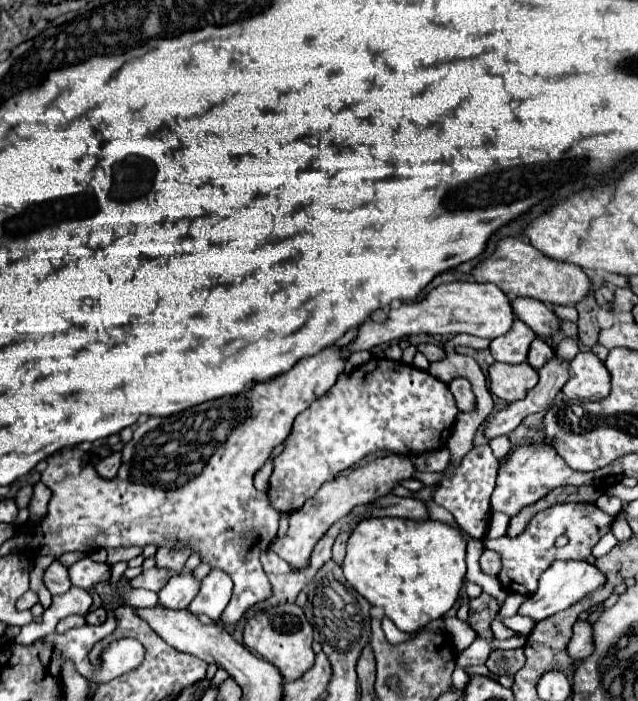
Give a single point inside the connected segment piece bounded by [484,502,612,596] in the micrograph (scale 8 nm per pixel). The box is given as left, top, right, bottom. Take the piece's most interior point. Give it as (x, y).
(564, 531)

